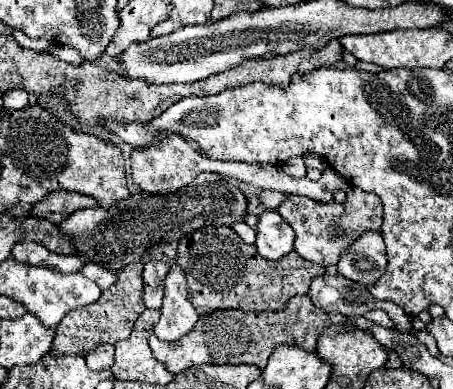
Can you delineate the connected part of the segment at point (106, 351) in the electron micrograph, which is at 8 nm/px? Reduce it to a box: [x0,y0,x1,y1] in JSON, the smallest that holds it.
[87,344,115,370]

